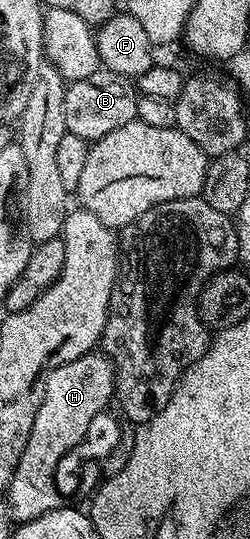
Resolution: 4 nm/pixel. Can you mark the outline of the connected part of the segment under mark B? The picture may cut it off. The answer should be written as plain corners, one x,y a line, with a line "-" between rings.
99,70
88,78
71,80
67,83
64,94
64,126
68,132
76,134
76,138
84,138
87,142
104,138
104,134
112,134
112,130
120,130
120,126
136,119
139,95
140,93
132,83
131,77
122,76
119,72

